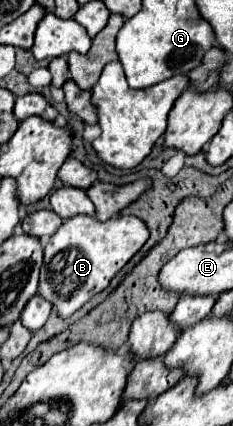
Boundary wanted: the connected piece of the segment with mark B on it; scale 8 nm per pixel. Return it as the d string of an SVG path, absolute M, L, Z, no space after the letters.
M91 215L65 219L45 245L39 295L49 299L61 317L73 315L95 293L109 285L113 275L145 245L147 239L149 229L135 215L119 215L109 221L99 221Z

